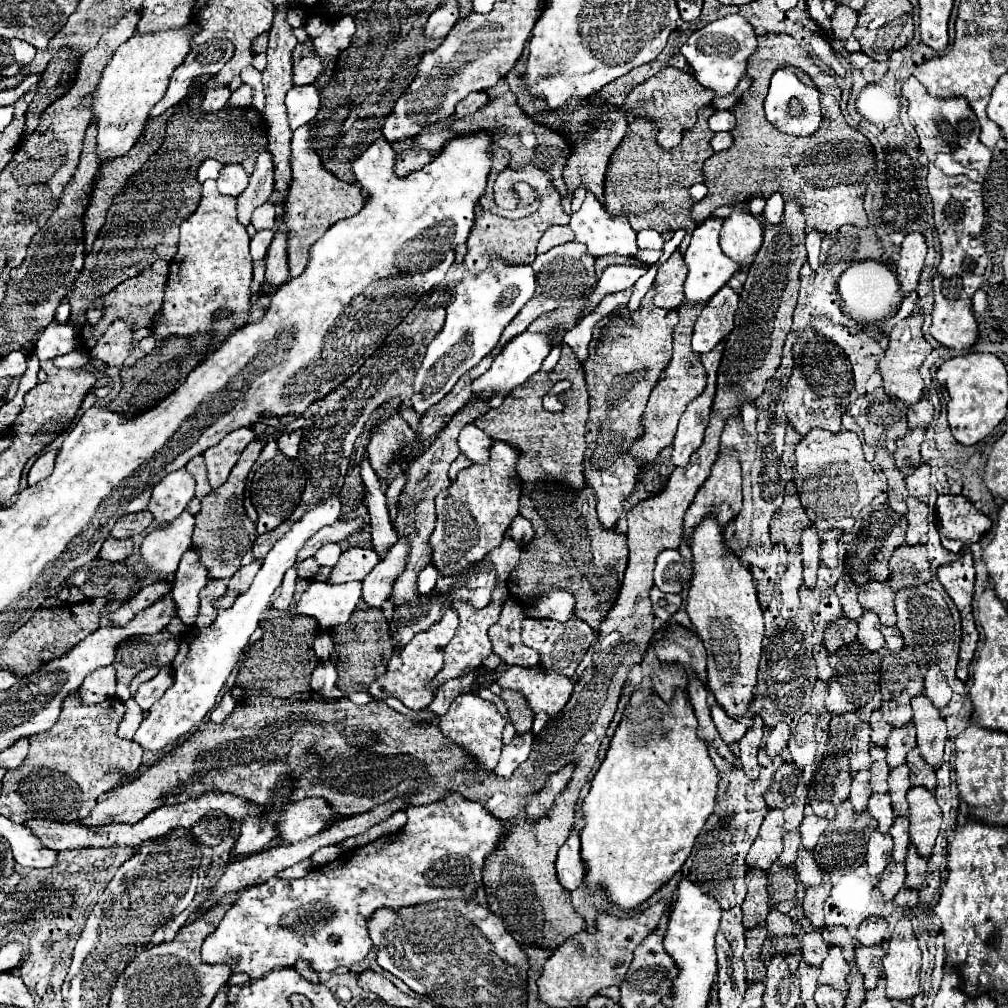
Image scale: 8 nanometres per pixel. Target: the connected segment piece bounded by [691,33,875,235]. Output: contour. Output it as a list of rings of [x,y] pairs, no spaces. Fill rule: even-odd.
[[[765,33],[757,37],[757,49],[749,59],[747,73],[751,75],[753,85],[749,93],[745,93],[731,109],[737,117],[735,127],[729,131],[733,145],[727,151],[713,153],[703,165],[703,183],[707,185],[709,193],[691,207],[691,217],[695,221],[703,221],[713,213],[713,209],[731,201],[745,201],[753,197],[767,199],[771,193],[779,191],[785,201],[791,201],[793,197],[801,199],[807,217],[807,229],[815,229],[823,235],[835,235],[843,225],[865,229],[867,215],[863,209],[863,197],[875,175],[875,153],[865,135],[845,123],[839,111],[841,89],[835,79],[821,73],[809,53],[803,51],[793,37],[777,33]],[[787,65],[805,71],[821,93],[823,123],[815,135],[793,137],[781,133],[765,117],[763,99],[769,89],[769,79],[777,69]]]

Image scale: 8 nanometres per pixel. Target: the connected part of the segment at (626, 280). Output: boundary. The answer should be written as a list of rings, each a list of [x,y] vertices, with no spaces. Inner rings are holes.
[[[611,265],[611,267],[607,267],[605,271],[603,271],[603,275],[601,275],[601,279],[599,279],[599,285],[595,287],[595,291],[591,293],[591,297],[589,297],[589,301],[587,301],[587,307],[583,307],[583,313],[579,315],[579,317],[583,317],[583,315],[587,315],[589,311],[593,311],[595,309],[595,305],[607,295],[607,293],[615,293],[615,291],[625,291],[625,289],[631,289],[633,287],[633,283],[645,273],[647,269],[641,269],[641,267],[629,267],[629,265]]]

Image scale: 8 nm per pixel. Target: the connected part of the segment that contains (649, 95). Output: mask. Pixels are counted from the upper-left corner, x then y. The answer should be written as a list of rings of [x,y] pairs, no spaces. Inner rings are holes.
[[[665,67],[657,75],[649,77],[647,81],[633,87],[633,91],[625,97],[625,103],[621,105],[623,111],[629,111],[633,117],[653,117],[653,123],[657,123],[657,143],[661,149],[673,149],[679,141],[683,131],[689,131],[697,121],[697,111],[711,103],[715,97],[715,91],[707,91],[691,71],[679,69],[679,67]]]

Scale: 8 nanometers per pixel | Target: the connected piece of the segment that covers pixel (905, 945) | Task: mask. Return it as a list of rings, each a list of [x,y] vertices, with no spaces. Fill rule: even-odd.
[[[901,919],[889,939],[889,949],[883,957],[883,973],[887,981],[887,997],[891,1001],[905,1001],[911,1003],[919,991],[919,969],[921,969],[921,951],[911,929],[909,919]]]

